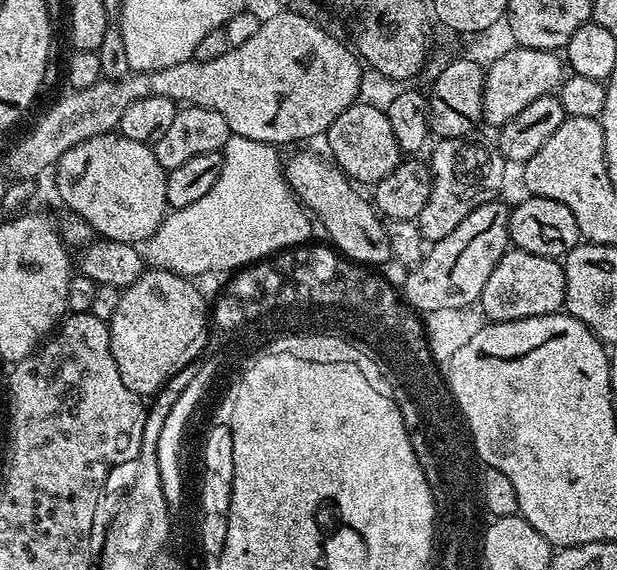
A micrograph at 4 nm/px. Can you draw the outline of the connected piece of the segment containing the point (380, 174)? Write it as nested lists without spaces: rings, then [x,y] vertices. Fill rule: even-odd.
[[[363,102],[353,103],[341,112],[325,131],[323,138],[329,141],[329,150],[333,153],[331,156],[336,167],[357,184],[376,184],[391,176],[403,156],[384,110]]]

